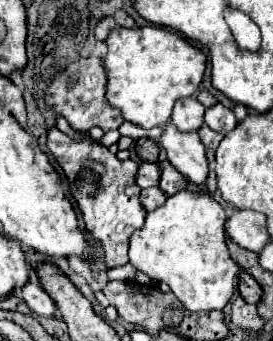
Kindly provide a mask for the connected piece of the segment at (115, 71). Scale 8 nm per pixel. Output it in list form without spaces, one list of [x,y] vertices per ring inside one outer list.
[[[116,28],[110,32],[106,46],[108,102],[122,110],[124,120],[142,128],[166,126],[176,100],[190,98],[204,78],[206,54],[184,42],[180,34],[164,28]]]

